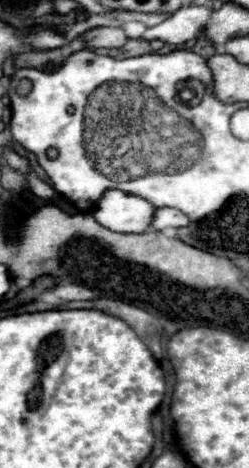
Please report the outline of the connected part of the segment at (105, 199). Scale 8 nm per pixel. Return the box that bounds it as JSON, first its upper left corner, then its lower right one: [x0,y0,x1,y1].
[91,191,155,233]

